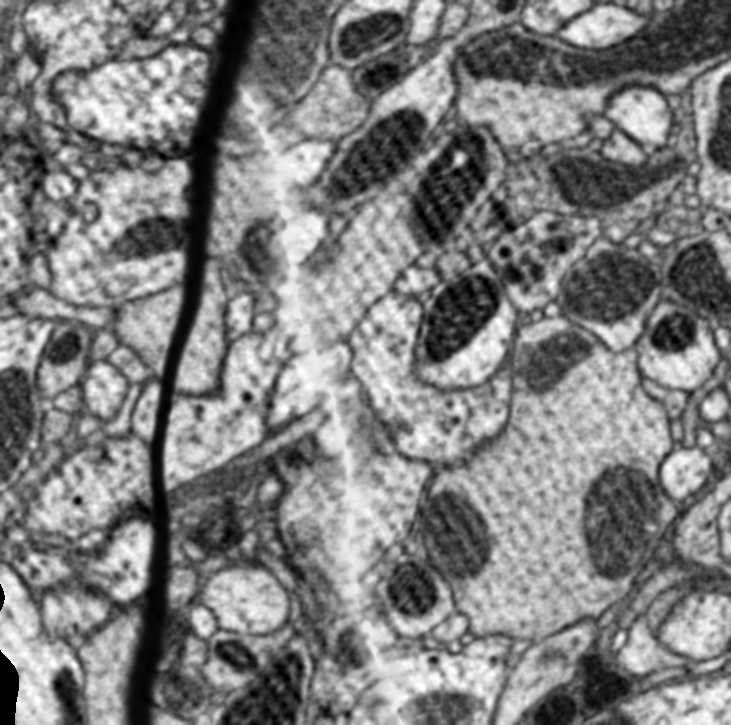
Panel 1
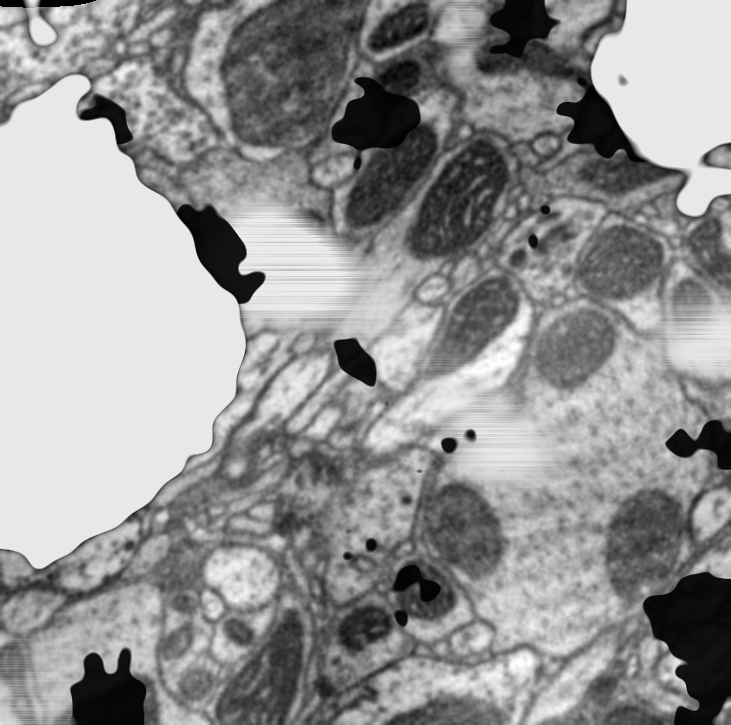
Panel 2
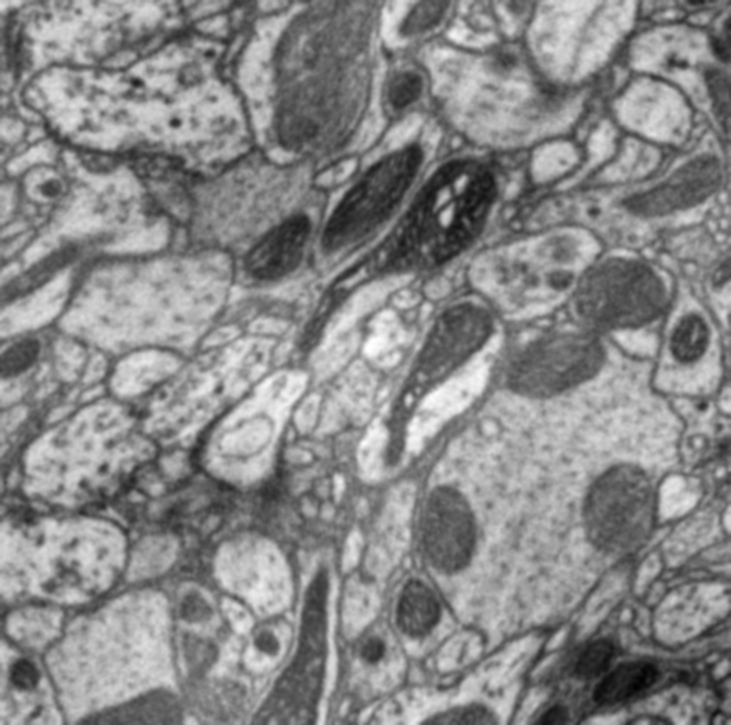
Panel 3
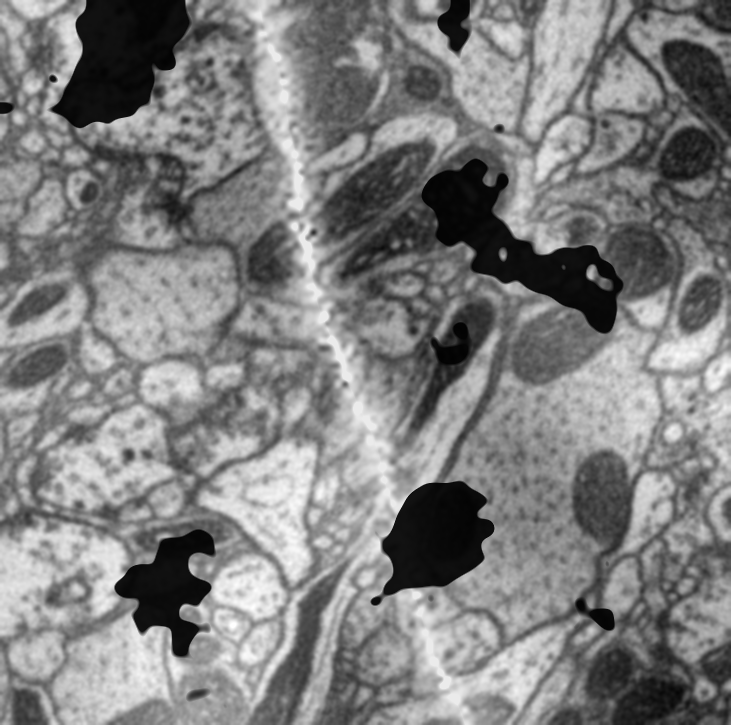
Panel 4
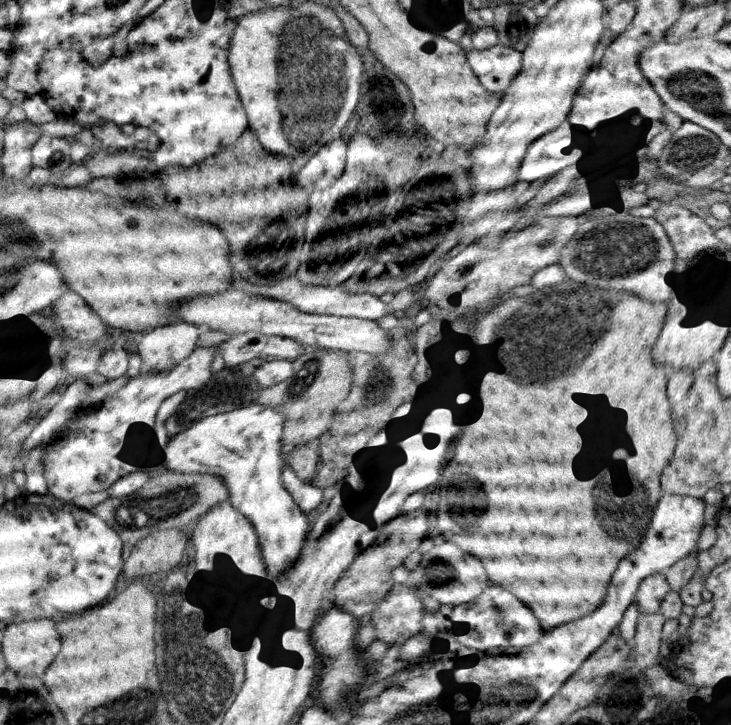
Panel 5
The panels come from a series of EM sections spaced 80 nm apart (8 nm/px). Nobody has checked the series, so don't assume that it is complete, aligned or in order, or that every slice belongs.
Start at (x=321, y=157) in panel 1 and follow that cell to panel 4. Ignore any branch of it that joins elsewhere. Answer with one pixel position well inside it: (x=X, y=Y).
(x=351, y=149)

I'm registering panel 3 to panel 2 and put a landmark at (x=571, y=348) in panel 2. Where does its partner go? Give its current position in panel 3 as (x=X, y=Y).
(x=556, y=369)

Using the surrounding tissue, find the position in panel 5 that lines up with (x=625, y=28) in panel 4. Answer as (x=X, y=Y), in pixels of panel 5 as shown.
(x=623, y=54)

